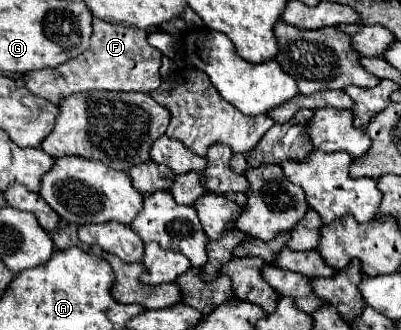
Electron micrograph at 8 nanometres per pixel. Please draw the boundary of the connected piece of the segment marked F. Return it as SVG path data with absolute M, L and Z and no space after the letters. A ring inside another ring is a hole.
M93 18L93 34L91 34L91 46L79 54L77 58L67 60L63 66L57 68L45 68L45 70L33 70L27 72L23 76L25 88L31 94L37 94L41 98L47 98L53 104L59 104L59 98L67 96L67 94L75 94L75 92L83 92L83 90L123 90L123 92L151 92L155 90L155 86L159 86L161 82L161 58L163 54L153 48L147 42L147 32L137 28L137 26L119 26L119 24L111 24L111 22L103 22L99 18Z

